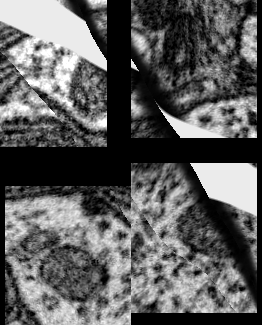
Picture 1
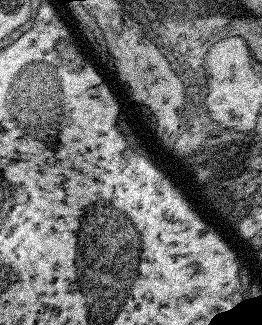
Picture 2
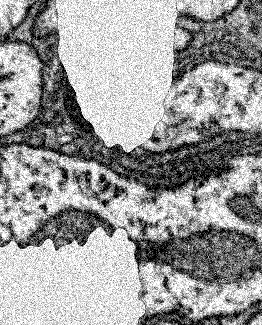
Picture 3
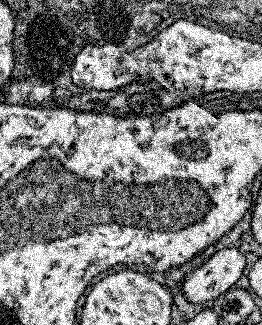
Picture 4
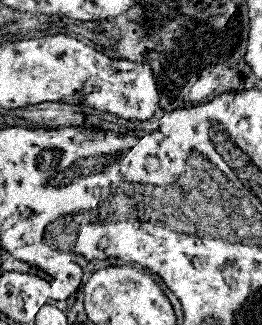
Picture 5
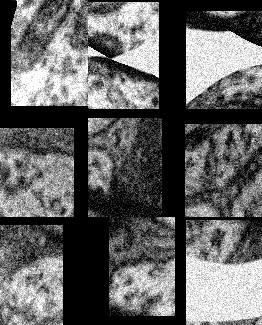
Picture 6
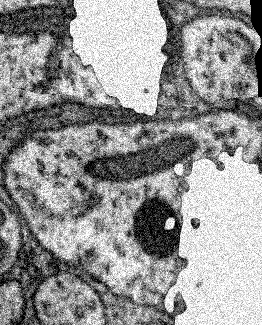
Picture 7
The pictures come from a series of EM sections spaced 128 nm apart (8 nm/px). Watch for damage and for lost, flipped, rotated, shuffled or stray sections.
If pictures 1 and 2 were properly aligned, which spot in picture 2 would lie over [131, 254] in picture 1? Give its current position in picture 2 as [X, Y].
[53, 152]

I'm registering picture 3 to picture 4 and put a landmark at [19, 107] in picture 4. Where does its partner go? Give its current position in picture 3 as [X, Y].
[50, 147]

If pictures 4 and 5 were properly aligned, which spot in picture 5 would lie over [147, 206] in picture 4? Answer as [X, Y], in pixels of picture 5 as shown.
[105, 204]

